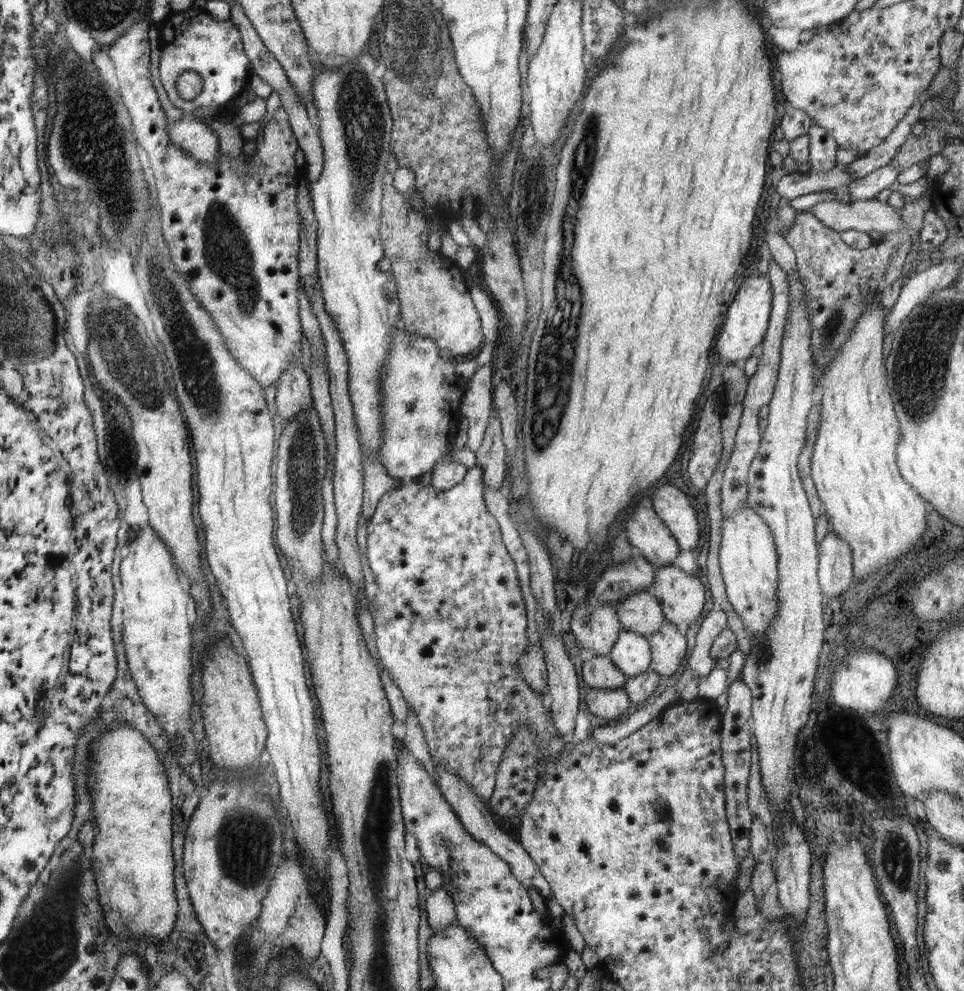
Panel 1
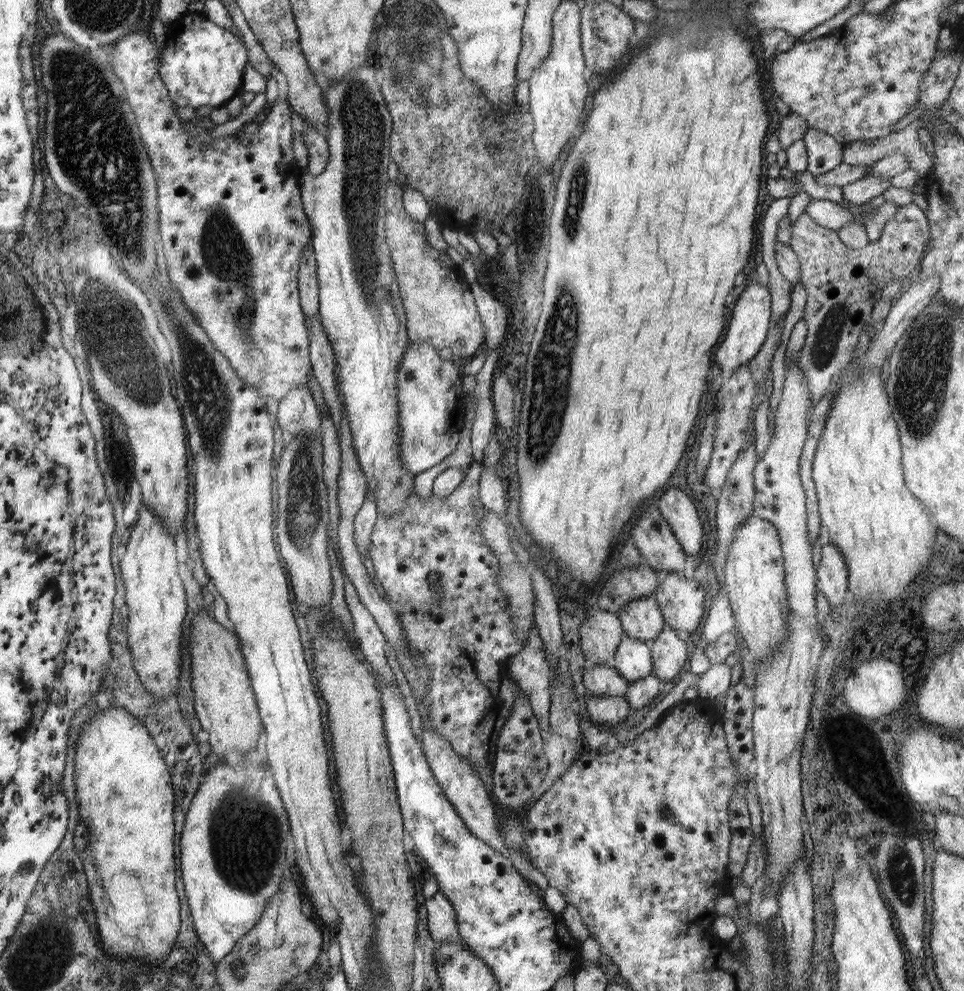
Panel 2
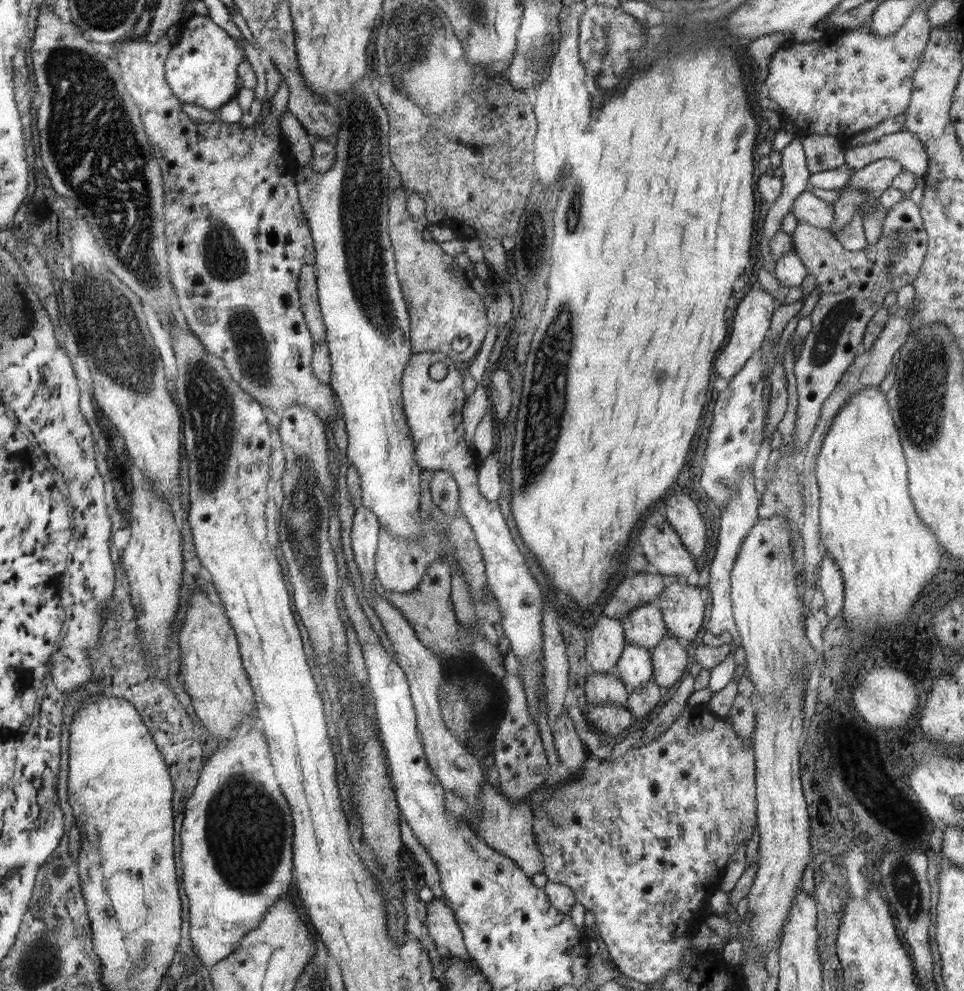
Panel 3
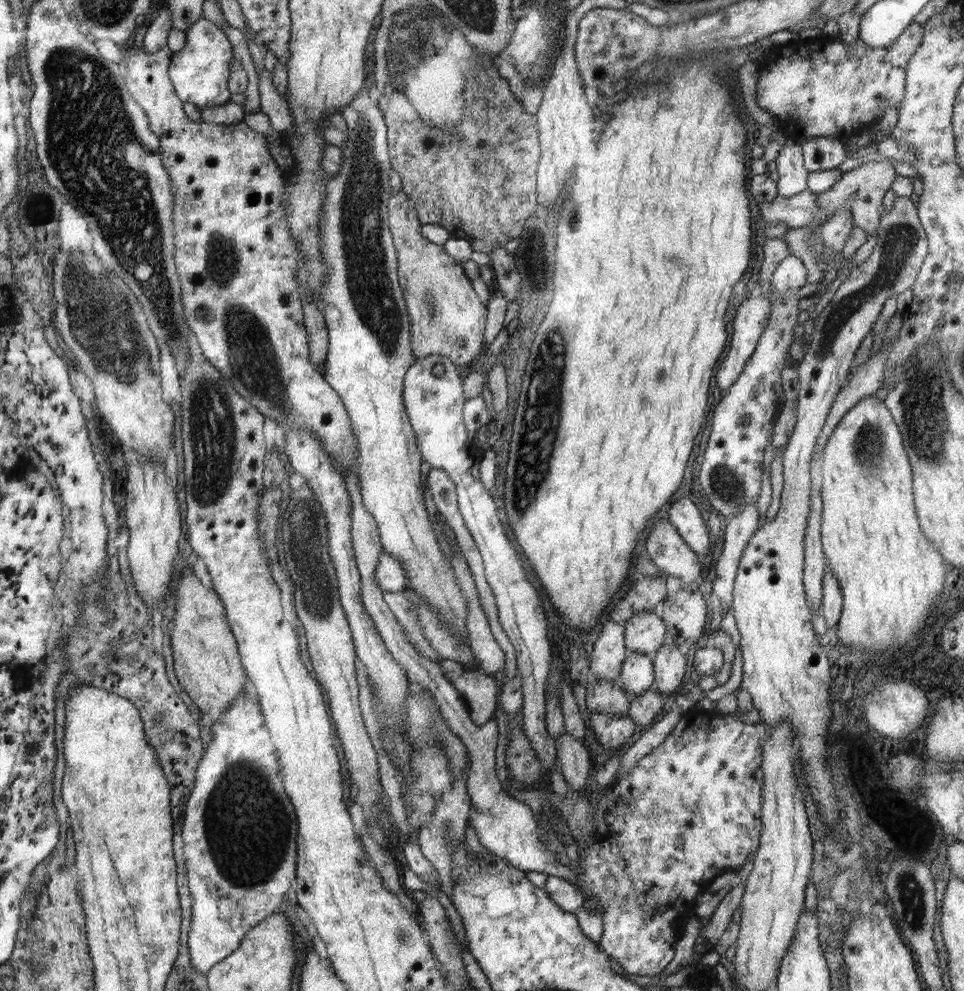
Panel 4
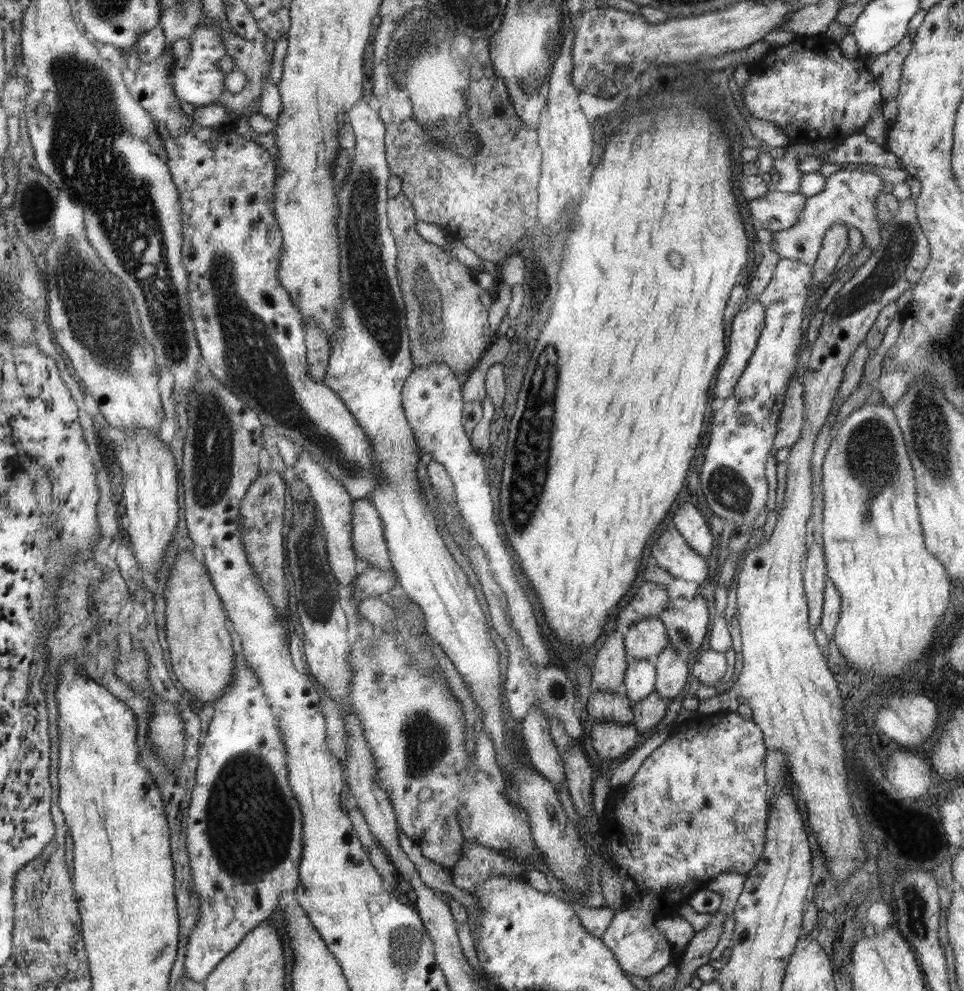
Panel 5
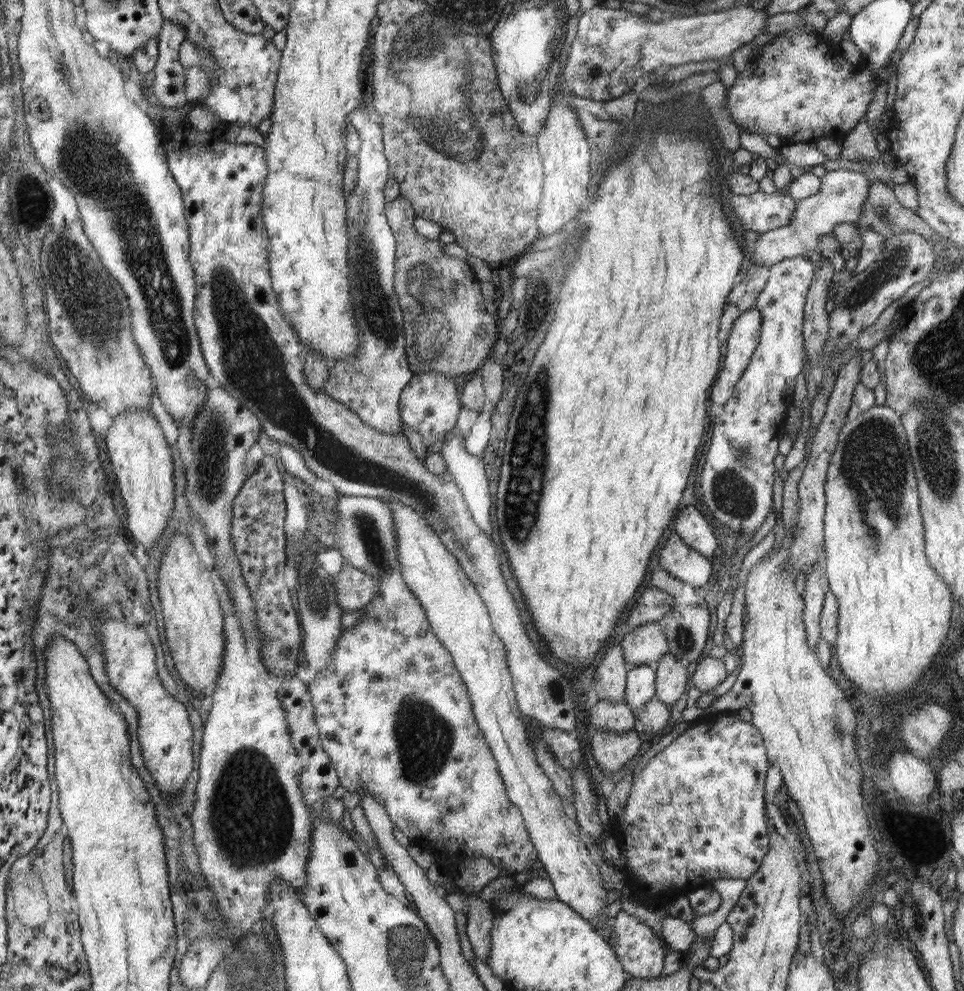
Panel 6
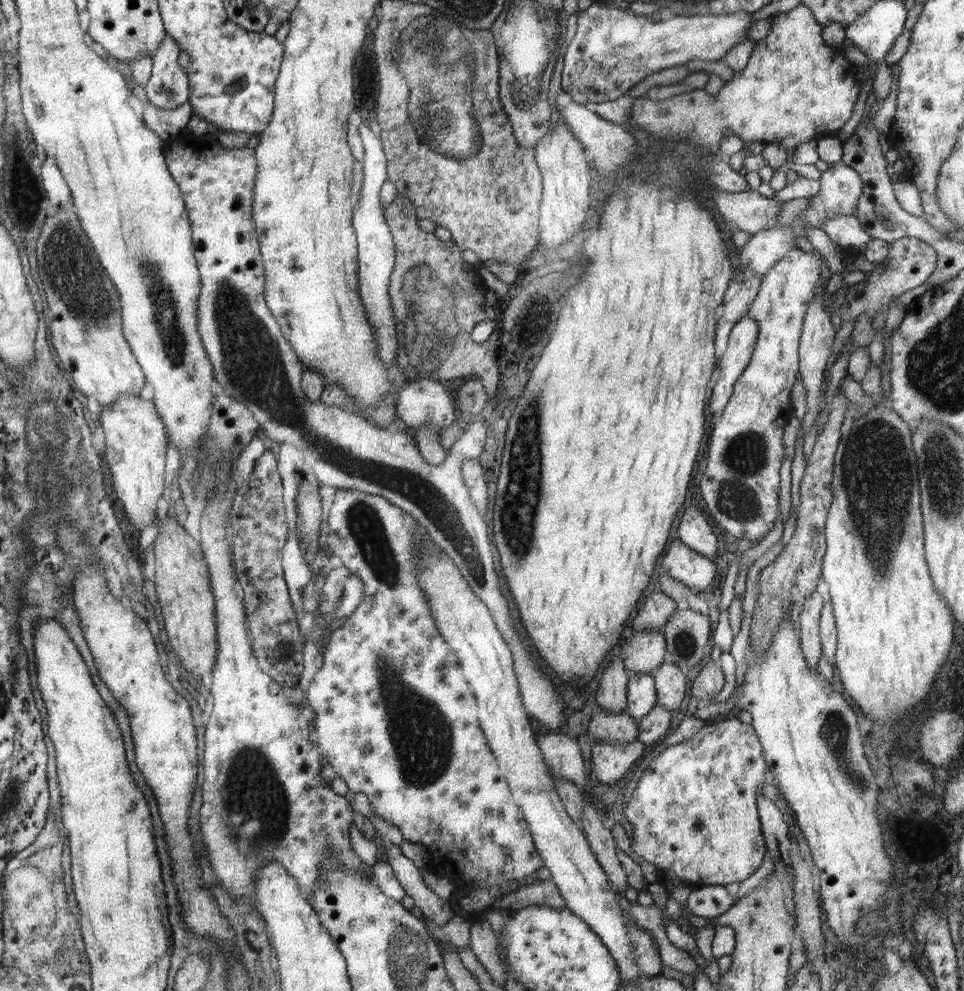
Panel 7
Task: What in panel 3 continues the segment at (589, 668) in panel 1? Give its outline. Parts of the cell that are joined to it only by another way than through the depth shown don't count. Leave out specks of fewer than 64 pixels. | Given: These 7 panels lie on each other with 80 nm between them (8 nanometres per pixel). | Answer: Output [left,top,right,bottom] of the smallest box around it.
[585,672,631,706]

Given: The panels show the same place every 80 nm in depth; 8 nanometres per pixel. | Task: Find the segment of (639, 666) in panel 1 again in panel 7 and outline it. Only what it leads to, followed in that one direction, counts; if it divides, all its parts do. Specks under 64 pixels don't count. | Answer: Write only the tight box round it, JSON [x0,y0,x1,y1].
[627,671,656,722]

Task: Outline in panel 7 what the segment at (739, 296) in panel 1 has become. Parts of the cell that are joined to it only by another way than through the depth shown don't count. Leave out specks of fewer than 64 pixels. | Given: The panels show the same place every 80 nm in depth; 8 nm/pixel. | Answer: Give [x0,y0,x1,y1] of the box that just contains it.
[709,315,759,417]

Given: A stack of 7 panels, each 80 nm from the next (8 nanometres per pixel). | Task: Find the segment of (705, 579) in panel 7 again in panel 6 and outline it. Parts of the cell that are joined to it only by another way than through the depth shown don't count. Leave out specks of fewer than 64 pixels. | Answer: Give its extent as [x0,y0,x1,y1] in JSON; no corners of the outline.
[658,532,712,589]

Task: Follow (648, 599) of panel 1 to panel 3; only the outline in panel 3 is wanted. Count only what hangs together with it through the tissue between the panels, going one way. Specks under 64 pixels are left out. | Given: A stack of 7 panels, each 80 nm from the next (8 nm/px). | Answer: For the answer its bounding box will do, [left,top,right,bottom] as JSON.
[623,602,668,650]

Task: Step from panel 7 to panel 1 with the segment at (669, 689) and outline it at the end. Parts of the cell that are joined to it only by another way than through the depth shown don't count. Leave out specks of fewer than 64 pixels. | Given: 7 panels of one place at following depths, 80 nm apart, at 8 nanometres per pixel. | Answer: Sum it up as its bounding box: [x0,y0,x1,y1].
[648,621,688,676]

